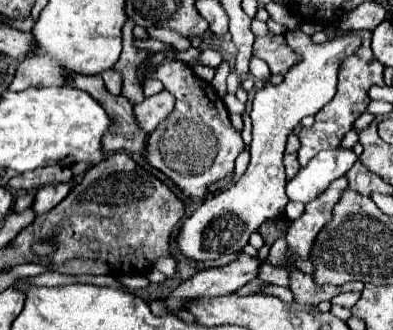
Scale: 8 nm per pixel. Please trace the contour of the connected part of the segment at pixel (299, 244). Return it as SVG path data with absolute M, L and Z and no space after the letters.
M345 176L333 180L315 200L307 202L303 216L297 218L287 230L287 236L285 236L287 244L291 244L291 248L299 248L299 256L303 256L305 260L311 254L311 244L319 228L323 228L323 224L331 220L331 208L337 204L345 186L347 186Z

